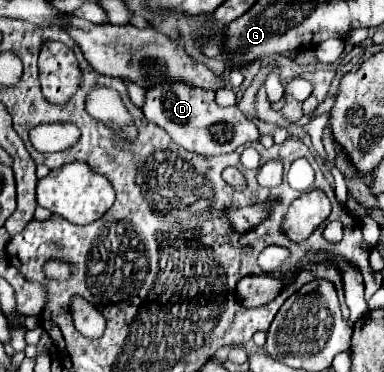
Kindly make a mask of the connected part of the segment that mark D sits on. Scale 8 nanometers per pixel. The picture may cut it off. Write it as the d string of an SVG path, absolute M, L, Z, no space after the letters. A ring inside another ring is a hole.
M158 84L158 88L150 88L150 92L146 92L146 104L142 112L148 122L166 130L178 146L202 156L230 154L238 146L258 140L256 124L248 120L238 106L222 108L216 104L214 92L190 88L186 84Z

